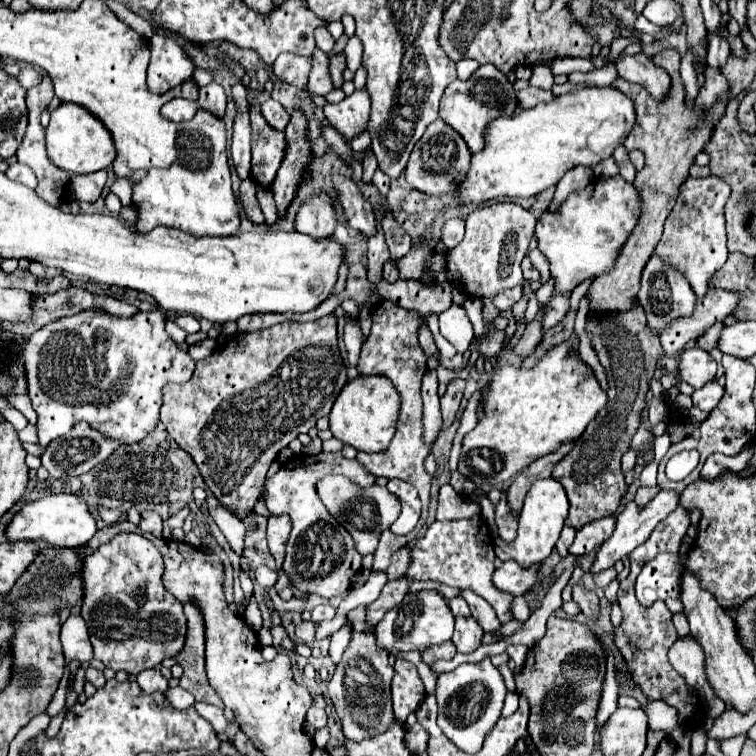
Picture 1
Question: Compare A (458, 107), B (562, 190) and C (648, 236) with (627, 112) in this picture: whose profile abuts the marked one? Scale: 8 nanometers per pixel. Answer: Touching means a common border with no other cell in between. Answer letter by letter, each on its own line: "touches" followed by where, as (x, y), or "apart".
A: touches (488, 126)
B: touches (571, 170)
C: touches (634, 107)

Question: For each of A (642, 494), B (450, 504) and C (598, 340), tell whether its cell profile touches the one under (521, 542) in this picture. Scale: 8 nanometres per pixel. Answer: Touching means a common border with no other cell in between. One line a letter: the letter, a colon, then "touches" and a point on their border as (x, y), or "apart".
A: apart
B: apart
C: touches (566, 497)

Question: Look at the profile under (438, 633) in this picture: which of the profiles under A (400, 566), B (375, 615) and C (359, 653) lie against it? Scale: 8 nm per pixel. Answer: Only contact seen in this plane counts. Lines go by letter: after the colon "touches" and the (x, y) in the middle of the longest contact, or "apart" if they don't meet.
A: apart
B: touches (391, 609)
C: touches (379, 644)

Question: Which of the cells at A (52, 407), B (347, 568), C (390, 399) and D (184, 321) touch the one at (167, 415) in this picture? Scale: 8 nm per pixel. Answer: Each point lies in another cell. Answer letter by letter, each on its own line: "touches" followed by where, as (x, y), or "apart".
A: touches (174, 383)
B: touches (263, 486)
C: touches (336, 398)
D: apart

